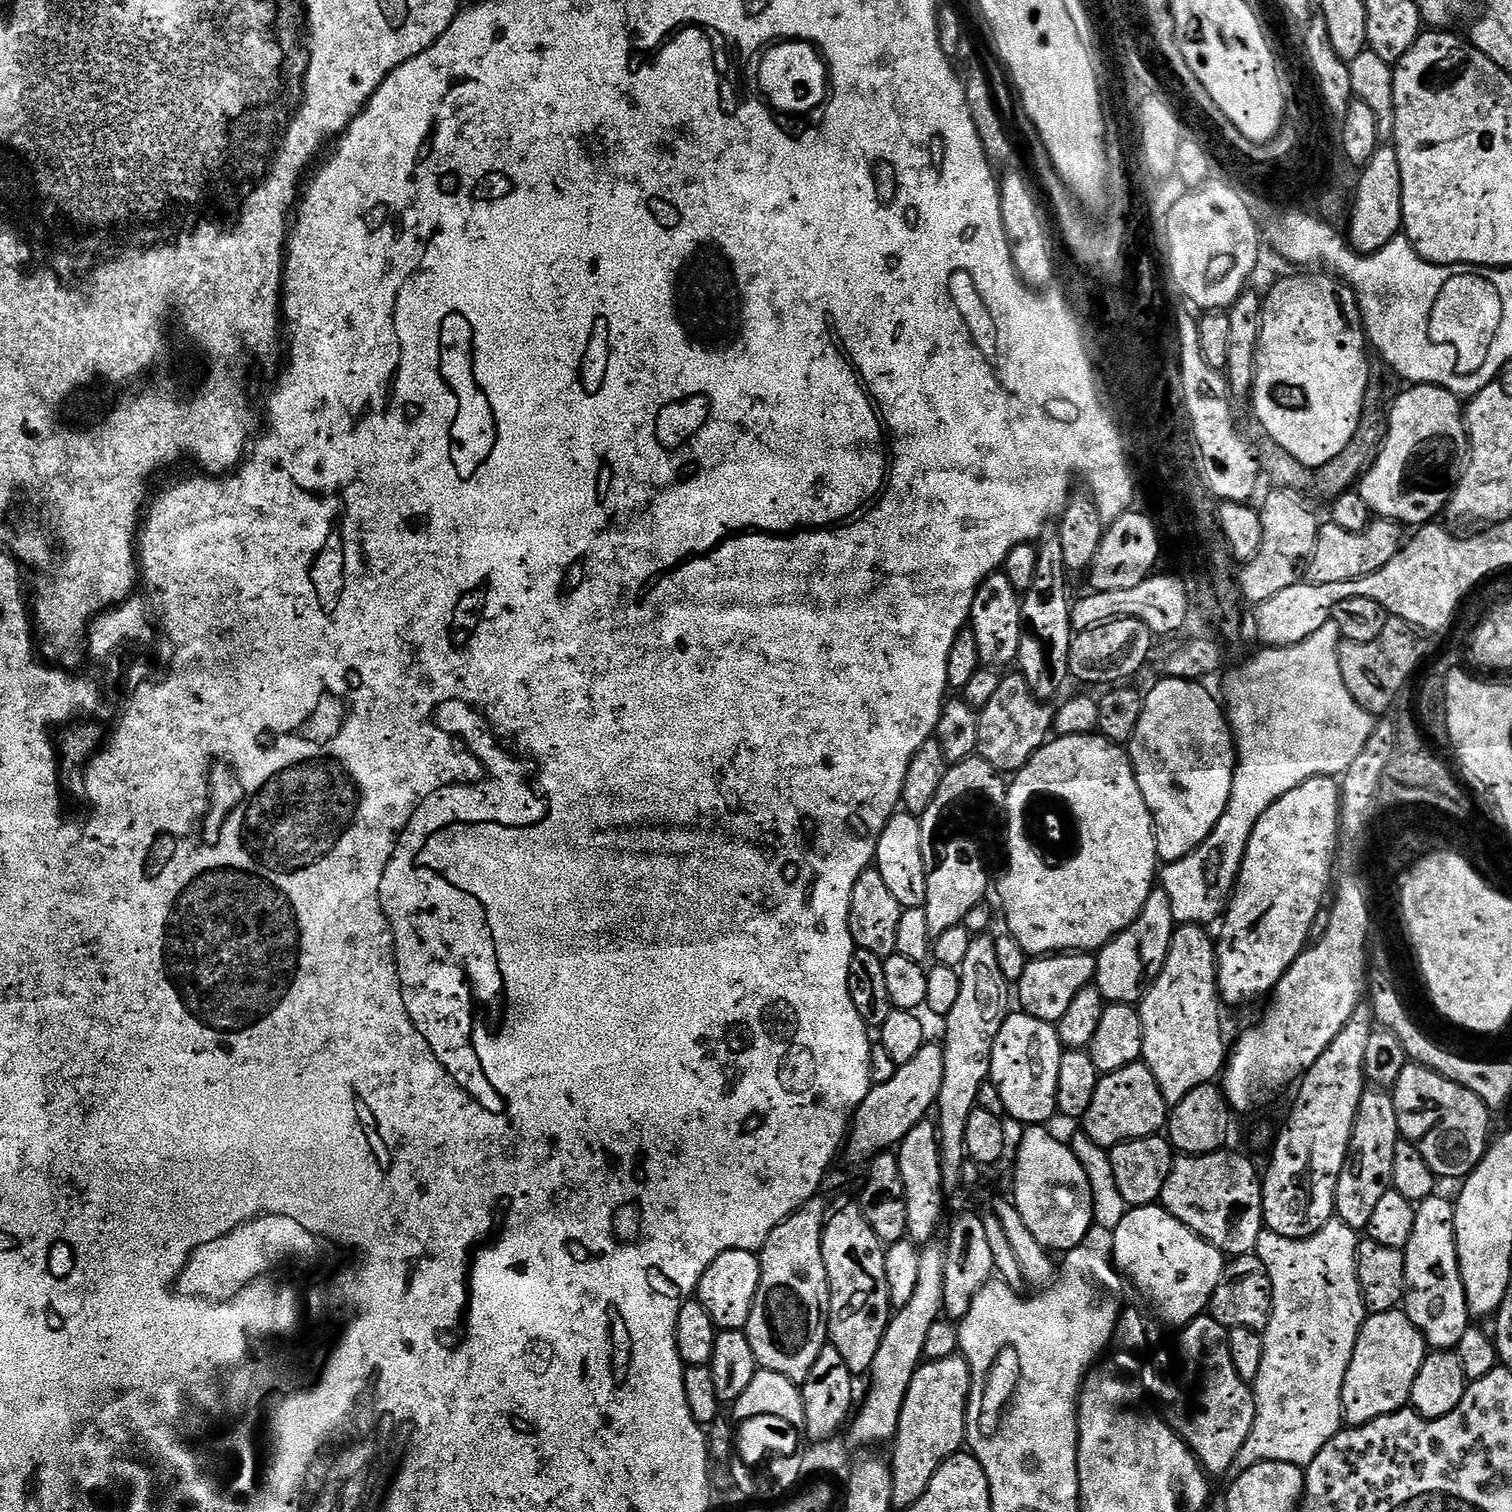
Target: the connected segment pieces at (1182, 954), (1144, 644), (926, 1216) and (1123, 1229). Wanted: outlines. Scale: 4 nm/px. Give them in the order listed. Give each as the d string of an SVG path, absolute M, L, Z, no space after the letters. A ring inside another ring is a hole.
M1182 924L1173 931L1170 950L1168 951L1166 962L1164 963L1164 969L1160 971L1160 977L1152 983L1152 987L1145 992L1143 1000L1139 1001L1138 1004L1140 1021L1142 1022L1142 1063L1144 1063L1144 1065L1146 1065L1154 1074L1154 1078L1162 1090L1162 1098L1169 1106L1175 1106L1178 1102L1182 1102L1182 1100L1198 1086L1213 1083L1213 1081L1221 1075L1222 1069L1226 1063L1224 1032L1220 1029L1220 1008L1222 1009L1222 1001L1218 995L1218 989L1216 987L1216 944L1214 943L1213 937L1211 940L1211 938L1204 932L1207 931L1205 931L1205 929L1199 924Z
M1111 620L1085 632L1076 632L1069 646L1069 677L1080 684L1116 686L1128 682L1152 652L1154 633L1137 620Z
M926 1118L906 1134L906 1138L898 1145L898 1175L904 1184L904 1201L906 1202L906 1218L908 1219L908 1236L920 1242L928 1242L940 1228L940 1219L944 1216L944 1193L946 1187L943 1184L942 1170L940 1169L940 1142L937 1136L937 1125L931 1119Z
M1156 1204L1144 1208L1134 1208L1122 1218L1120 1225L1112 1233L1112 1258L1121 1273L1140 1291L1140 1296L1156 1311L1160 1320L1168 1324L1185 1326L1195 1320L1211 1305L1214 1290L1224 1276L1226 1257L1215 1246L1194 1230L1190 1230L1178 1218L1169 1214L1168 1209Z

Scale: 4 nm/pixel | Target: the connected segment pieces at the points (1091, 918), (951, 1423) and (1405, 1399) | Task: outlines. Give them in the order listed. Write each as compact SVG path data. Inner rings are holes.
M1099 734L1091 736L1056 736L1049 739L1043 748L1038 749L1030 758L1025 768L1011 777L1012 785L1008 788L1007 812L1016 812L1011 816L1012 832L1008 836L1008 845L1012 848L1012 872L1006 873L1004 894L998 904L1004 907L1004 920L1008 923L1007 935L1013 936L1029 957L1039 958L1049 954L1065 952L1095 953L1109 944L1115 936L1125 932L1140 916L1140 911L1152 897L1154 885L1158 880L1158 857L1156 854L1156 825L1152 823L1152 815L1142 798L1142 790L1138 790L1136 775L1132 769L1132 761L1121 745L1112 744Z
M949 1354L944 1360L928 1360L916 1369L891 1445L893 1497L922 1495L940 1463L965 1447L968 1405L973 1387L972 1370L960 1354Z
M1403 1310L1395 1312L1374 1312L1365 1319L1362 1330L1358 1334L1358 1342L1354 1346L1352 1361L1344 1379L1342 1388L1342 1406L1344 1418L1349 1425L1361 1426L1371 1423L1383 1416L1407 1409L1412 1398L1414 1378L1418 1378L1418 1370L1422 1370L1422 1362L1430 1349L1424 1342L1424 1336L1414 1326L1414 1322Z

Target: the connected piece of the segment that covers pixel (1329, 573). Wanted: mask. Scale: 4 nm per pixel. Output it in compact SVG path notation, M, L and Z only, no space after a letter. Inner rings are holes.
M1383 518L1373 519L1372 523L1366 526L1366 530L1357 532L1342 530L1342 526L1331 522L1321 523L1314 554L1306 565L1307 583L1350 582L1382 570L1382 566L1386 566L1386 562L1390 562L1404 547L1406 543L1404 532L1405 529L1395 520Z

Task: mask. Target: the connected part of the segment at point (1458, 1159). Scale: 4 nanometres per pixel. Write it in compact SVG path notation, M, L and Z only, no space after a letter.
M1409 1062L1402 1070L1395 1088L1391 1089L1390 1095L1394 1102L1394 1110L1398 1114L1401 1137L1407 1143L1416 1145L1422 1158L1426 1158L1426 1166L1430 1166L1430 1170L1437 1178L1444 1179L1445 1176L1448 1180L1460 1182L1480 1165L1490 1143L1488 1136L1490 1109L1478 1098L1478 1094L1442 1078L1434 1070Z

